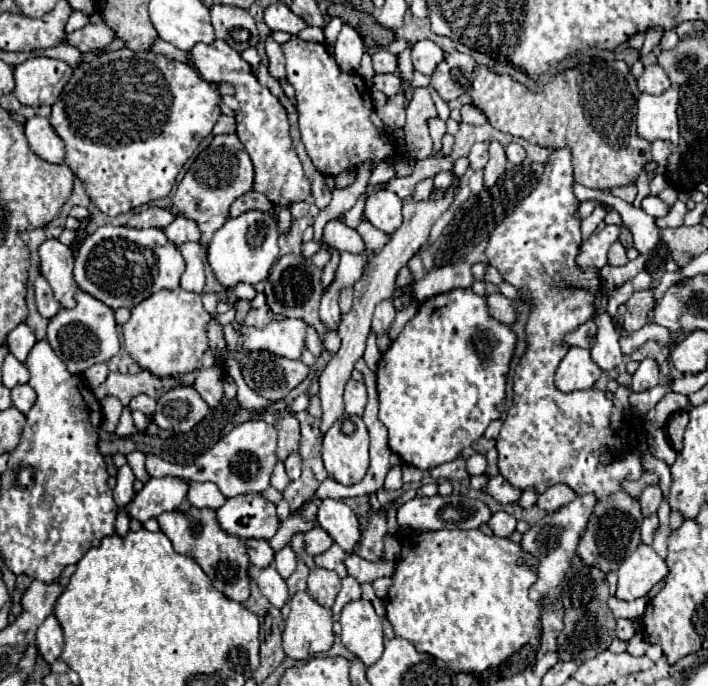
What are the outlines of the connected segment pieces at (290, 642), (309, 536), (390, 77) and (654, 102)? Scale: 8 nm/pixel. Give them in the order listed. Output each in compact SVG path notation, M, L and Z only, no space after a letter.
M297 592L291 602L289 618L285 620L283 630L283 650L293 660L311 660L319 652L327 652L333 646L333 616L331 610L325 610L321 604L317 604L307 592Z
M313 528L309 532L305 532L305 552L315 558L317 554L323 554L325 550L329 550L329 546L333 544L331 536L323 530L323 528Z
M393 72L393 74L375 74L373 82L371 82L371 90L379 90L387 98L393 98L401 92L401 76L397 72Z
M669 88L665 94L641 94L637 100L637 132L641 138L653 140L669 140L675 146L680 142L679 90Z

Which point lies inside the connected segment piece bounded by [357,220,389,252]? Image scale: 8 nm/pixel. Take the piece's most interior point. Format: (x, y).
(374, 238)

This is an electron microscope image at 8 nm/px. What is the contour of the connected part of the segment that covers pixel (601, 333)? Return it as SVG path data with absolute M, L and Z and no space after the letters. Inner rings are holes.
M607 312L599 314L595 322L598 329L595 346L591 348L591 358L601 370L611 372L623 362L623 354L617 342L617 326Z

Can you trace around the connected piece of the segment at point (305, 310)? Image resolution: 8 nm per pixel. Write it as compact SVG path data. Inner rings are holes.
M289 254L289 256L283 256L279 262L275 262L275 266L271 268L271 274L267 278L267 286L265 286L265 296L269 298L269 308L275 312L275 314L283 314L287 318L301 318L309 324L315 326L315 330L321 334L321 338L325 340L325 348L327 352L331 354L337 354L339 346L341 346L341 338L337 332L333 330L325 330L325 326L321 324L319 320L319 300L321 300L321 294L323 294L323 288L321 288L321 282L319 282L319 276L321 276L321 270L317 270L315 266L311 266L311 262L303 256L295 256L295 254Z

